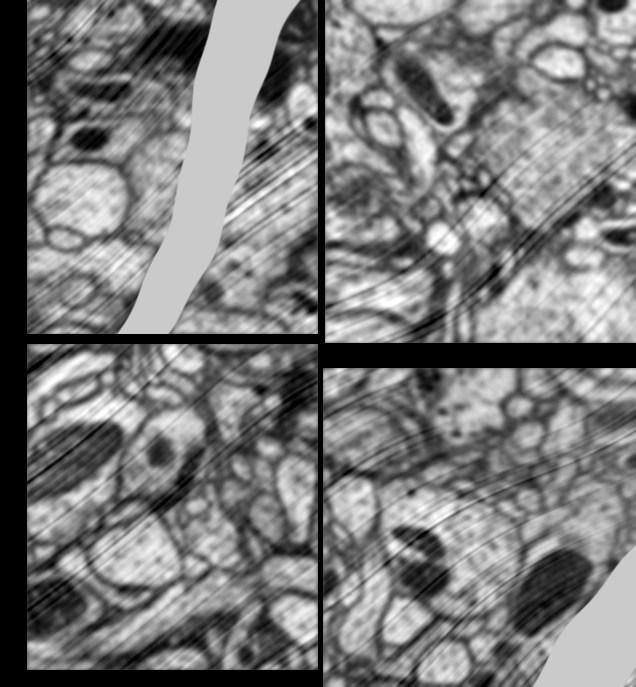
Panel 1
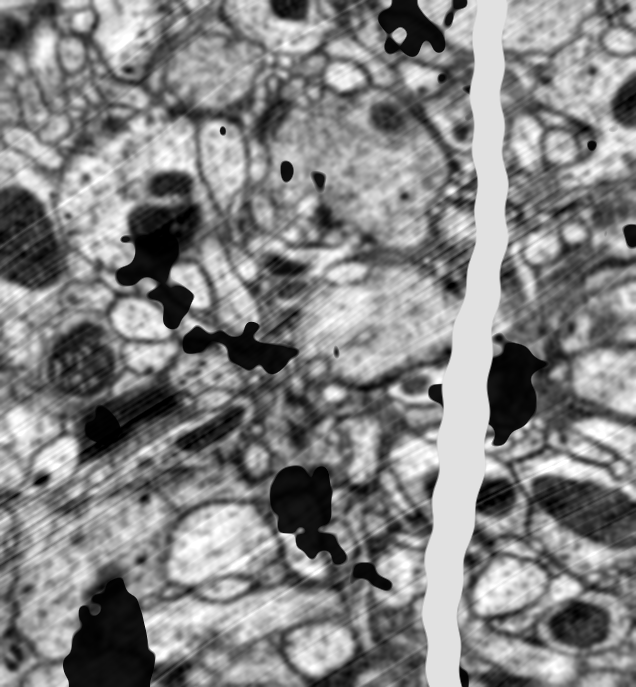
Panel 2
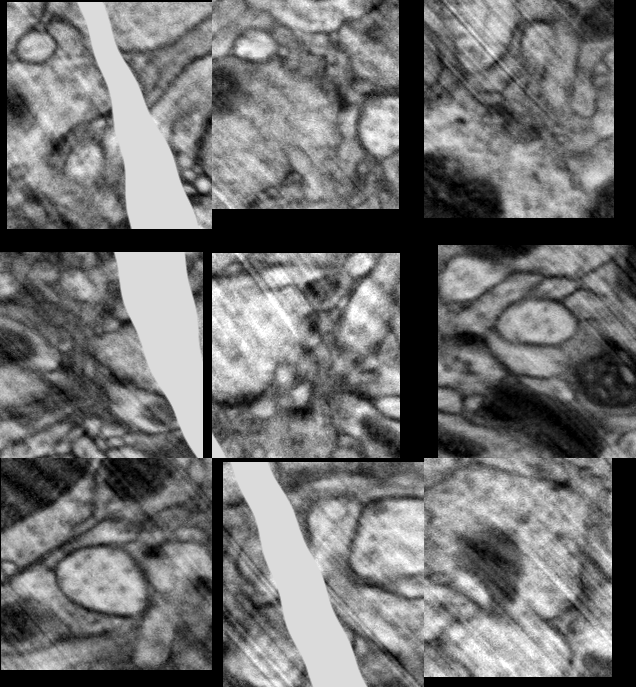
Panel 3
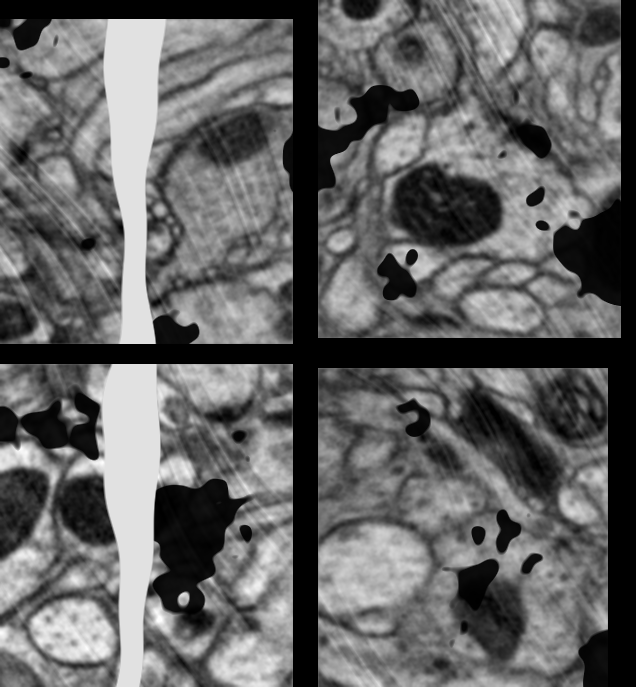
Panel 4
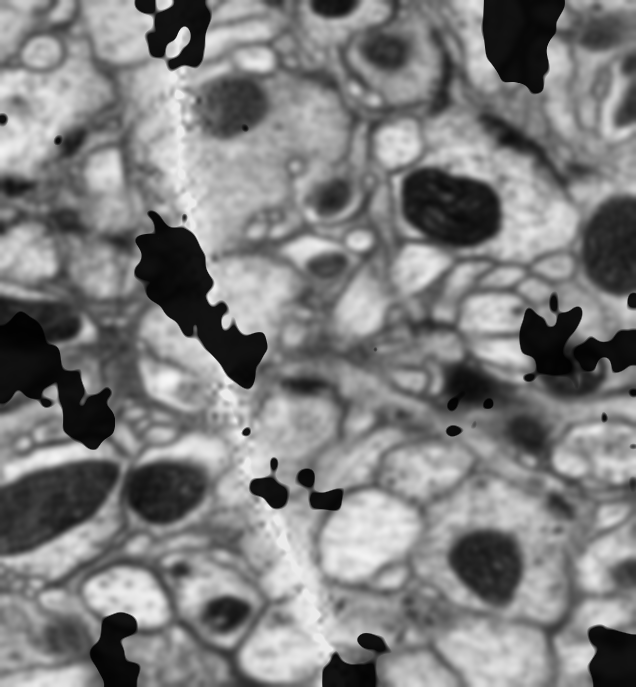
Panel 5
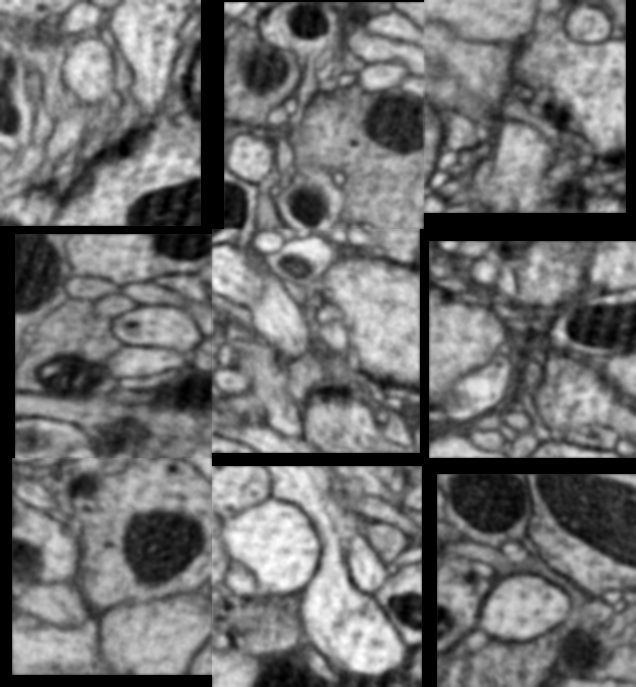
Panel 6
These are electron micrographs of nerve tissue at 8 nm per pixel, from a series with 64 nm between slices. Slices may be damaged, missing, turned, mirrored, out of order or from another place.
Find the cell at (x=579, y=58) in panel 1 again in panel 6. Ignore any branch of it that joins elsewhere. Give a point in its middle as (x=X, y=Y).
(x=388, y=75)

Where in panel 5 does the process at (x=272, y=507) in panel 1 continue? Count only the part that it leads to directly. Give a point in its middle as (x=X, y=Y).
(x=257, y=544)

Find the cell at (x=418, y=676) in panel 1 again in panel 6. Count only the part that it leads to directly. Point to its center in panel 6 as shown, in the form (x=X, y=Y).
(x=156, y=327)

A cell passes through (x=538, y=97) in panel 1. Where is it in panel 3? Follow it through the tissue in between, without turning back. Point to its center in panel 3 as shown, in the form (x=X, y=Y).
(x=230, y=137)

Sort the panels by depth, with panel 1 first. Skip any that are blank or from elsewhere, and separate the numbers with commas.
1, 2, 3, 4, 5, 6

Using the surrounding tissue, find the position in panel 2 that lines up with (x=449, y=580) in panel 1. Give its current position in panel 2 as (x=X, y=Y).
(x=134, y=229)

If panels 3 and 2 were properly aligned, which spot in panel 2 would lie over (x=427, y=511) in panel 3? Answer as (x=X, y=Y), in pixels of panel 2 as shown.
(x=175, y=530)

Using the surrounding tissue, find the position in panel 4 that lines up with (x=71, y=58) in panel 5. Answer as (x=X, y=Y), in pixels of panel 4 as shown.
(x=0, y=72)

